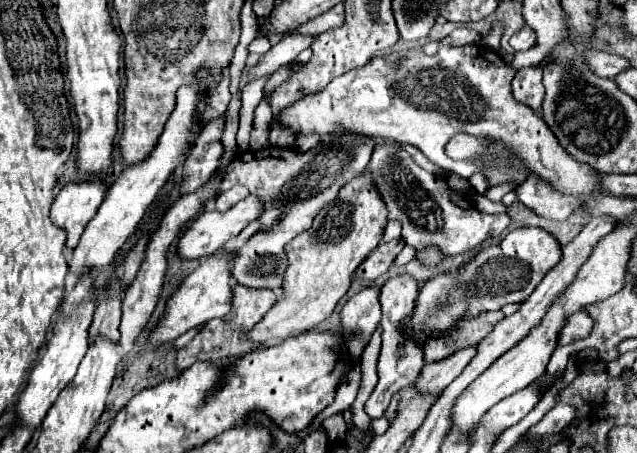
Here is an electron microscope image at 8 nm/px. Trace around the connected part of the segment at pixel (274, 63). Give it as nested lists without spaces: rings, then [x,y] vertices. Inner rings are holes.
[[[290,34],[290,36],[284,36],[268,54],[264,54],[260,58],[260,62],[252,68],[252,78],[250,80],[256,80],[260,76],[270,76],[274,74],[274,70],[278,70],[282,64],[288,64],[288,62],[294,62],[296,56],[310,48],[312,42],[314,42],[316,36],[310,36],[310,34]]]

